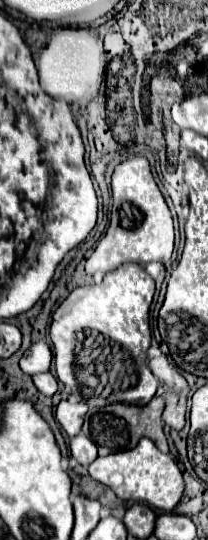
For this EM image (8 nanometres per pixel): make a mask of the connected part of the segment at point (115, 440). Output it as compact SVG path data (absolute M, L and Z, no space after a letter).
M153 397L151 403L147 405L127 405L127 403L111 403L97 413L91 415L91 439L99 447L99 455L103 453L115 453L115 451L127 451L137 445L141 437L149 437L155 441L155 445L163 451L169 453L167 439L163 433L163 423L161 423L161 413L165 409L163 397Z

